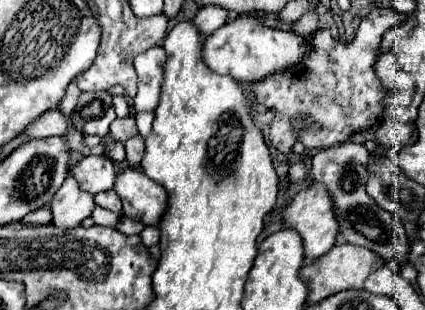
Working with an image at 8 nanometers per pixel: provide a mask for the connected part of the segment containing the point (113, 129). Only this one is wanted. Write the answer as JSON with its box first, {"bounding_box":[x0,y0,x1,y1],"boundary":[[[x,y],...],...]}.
{"bounding_box":[110,118,138,142],"boundary":[[[116,118],[112,124],[110,124],[110,136],[114,138],[114,140],[122,140],[122,142],[126,142],[130,136],[134,136],[138,132],[138,128],[136,128],[136,122],[134,122],[134,118]]]}

